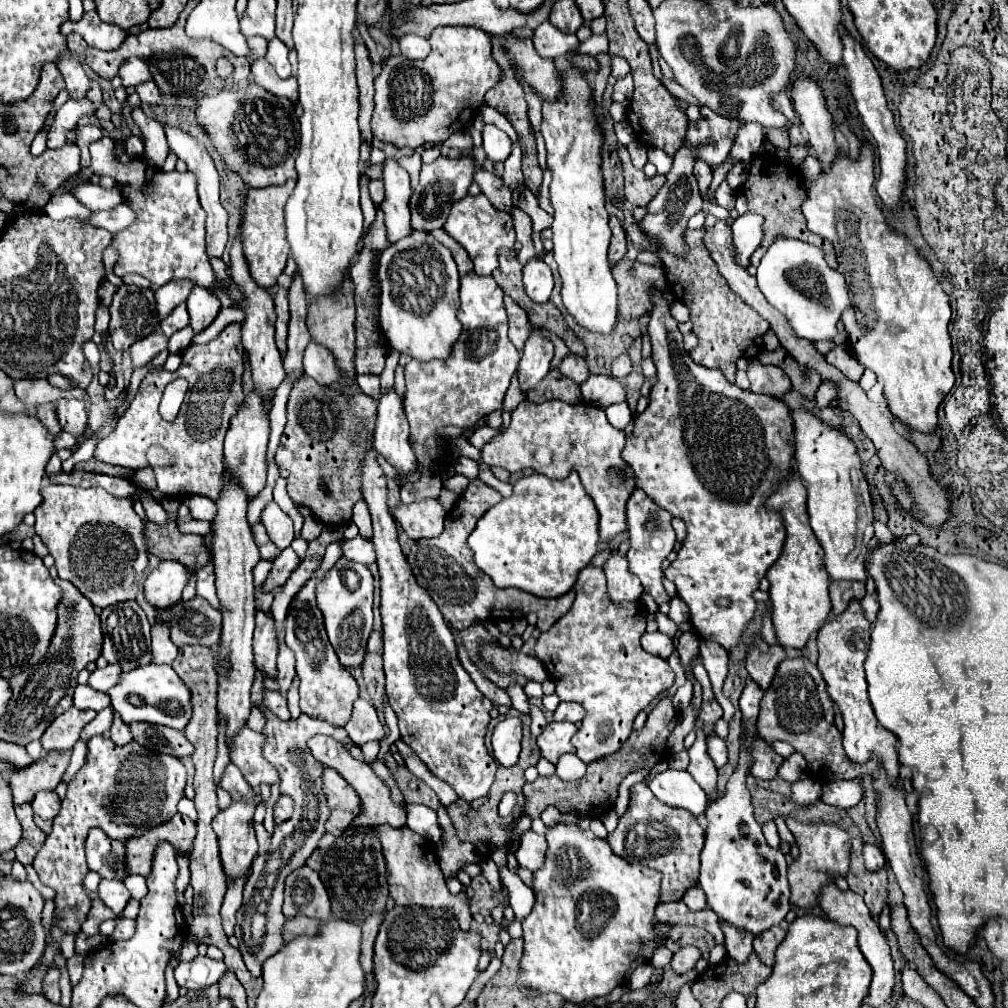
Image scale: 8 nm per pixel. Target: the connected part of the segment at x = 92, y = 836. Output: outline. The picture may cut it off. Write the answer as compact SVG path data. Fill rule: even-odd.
M92 829L88 833L86 859L88 859L88 867L96 871L102 879L126 877L124 841L110 839L102 829Z

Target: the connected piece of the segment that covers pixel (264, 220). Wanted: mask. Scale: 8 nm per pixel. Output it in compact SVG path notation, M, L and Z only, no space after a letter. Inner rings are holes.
M292 179L292 181L286 181L284 185L278 185L278 187L250 189L246 195L244 215L242 215L242 223L240 223L242 251L248 261L252 279L264 289L272 289L276 285L276 279L280 277L280 273L286 267L286 259L288 259L290 249L288 249L286 233L284 233L284 205L286 205L288 197L292 195L294 185L296 185L296 181Z

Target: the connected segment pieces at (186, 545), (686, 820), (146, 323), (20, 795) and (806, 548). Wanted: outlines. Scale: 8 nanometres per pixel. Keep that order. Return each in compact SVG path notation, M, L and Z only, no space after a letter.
M166 497L160 504L168 515L167 525L144 525L144 539L148 553L156 555L162 561L180 561L188 569L200 569L210 559L208 551L202 545L200 535L184 535L176 529L177 511L180 500Z
M646 783L630 787L630 801L626 813L620 817L614 833L608 833L606 841L612 851L630 863L646 865L662 873L660 901L680 901L682 895L698 885L700 851L704 847L704 829L696 817L684 809L668 807L654 797Z
M122 283L110 305L110 339L114 349L126 351L158 327L156 301L152 289Z
M54 751L46 761L38 761L26 769L14 771L8 779L14 805L32 803L32 797L38 791L54 791L68 767L68 761L68 755L58 755Z
M790 475L788 481L768 499L768 507L782 513L786 525L786 543L778 561L768 569L766 579L770 581L770 601L772 601L772 623L776 639L782 647L804 649L808 639L820 631L830 615L828 583L830 577L824 569L824 549L816 541L812 527L808 525L806 511L806 489L798 475Z

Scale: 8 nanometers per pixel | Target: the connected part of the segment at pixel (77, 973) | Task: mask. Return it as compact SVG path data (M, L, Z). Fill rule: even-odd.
M74 955L68 959L68 973L70 973L72 985L76 985L82 978L82 959L84 959L84 955Z

